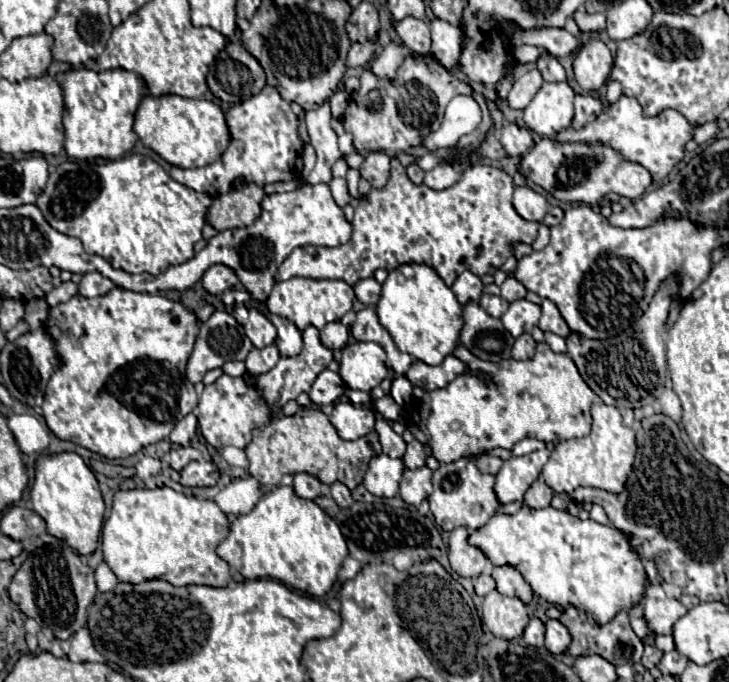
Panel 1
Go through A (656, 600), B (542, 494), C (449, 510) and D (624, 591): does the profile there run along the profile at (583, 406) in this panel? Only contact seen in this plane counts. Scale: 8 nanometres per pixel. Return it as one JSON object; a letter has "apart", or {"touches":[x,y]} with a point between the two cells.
{"A":"apart","B":"apart","C":{"touches":[455,459]},"D":"apart"}

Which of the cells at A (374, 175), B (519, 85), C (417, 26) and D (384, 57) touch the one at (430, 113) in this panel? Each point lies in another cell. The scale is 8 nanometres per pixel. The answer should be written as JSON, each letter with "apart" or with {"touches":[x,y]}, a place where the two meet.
{"A":{"touches":[378,151]},"B":"apart","C":{"touches":[417,52]},"D":{"touches":[396,70]}}

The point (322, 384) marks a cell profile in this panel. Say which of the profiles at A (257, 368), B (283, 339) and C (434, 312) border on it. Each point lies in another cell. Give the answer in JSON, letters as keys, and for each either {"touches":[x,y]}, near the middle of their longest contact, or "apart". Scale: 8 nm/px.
{"A":"apart","B":"apart","C":"apart"}

